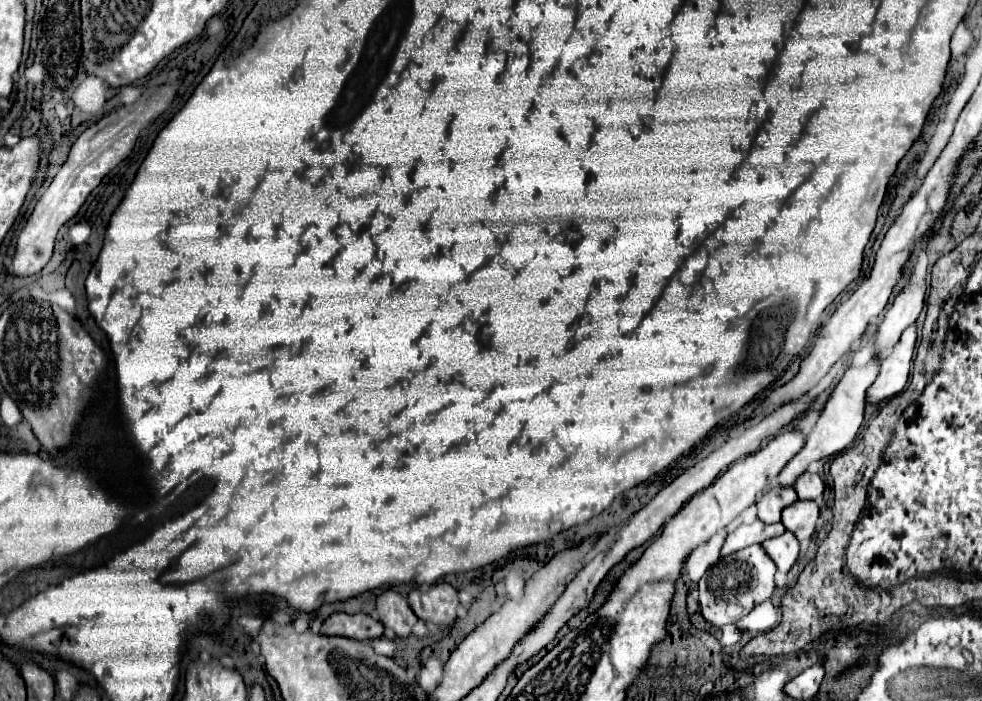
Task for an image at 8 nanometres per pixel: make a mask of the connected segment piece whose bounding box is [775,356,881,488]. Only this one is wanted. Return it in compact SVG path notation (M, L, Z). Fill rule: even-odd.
M875 356L873 360L869 360L869 364L865 364L863 368L849 368L843 378L837 382L835 390L831 392L825 408L823 408L823 414L821 418L817 420L817 424L813 426L811 434L807 436L807 442L803 446L803 450L793 458L789 460L789 464L781 470L781 474L777 476L777 486L779 488L785 488L785 486L793 486L795 480L807 470L807 466L815 460L823 460L823 458L829 458L841 450L845 450L857 436L859 428L861 428L861 422L863 422L863 416L865 416L865 408L867 408L867 390L869 386L875 382L875 378L879 376L879 368L881 368L881 358Z

